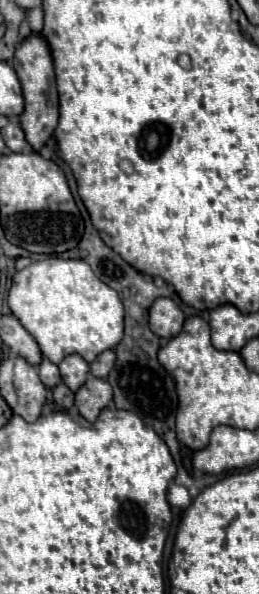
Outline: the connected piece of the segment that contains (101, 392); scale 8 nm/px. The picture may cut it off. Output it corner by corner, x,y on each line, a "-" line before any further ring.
91,374
87,376
87,382
75,392
75,406
79,414
89,422
95,422
99,412
105,406
111,406
111,400
113,388
109,386
109,382
103,378
95,378

